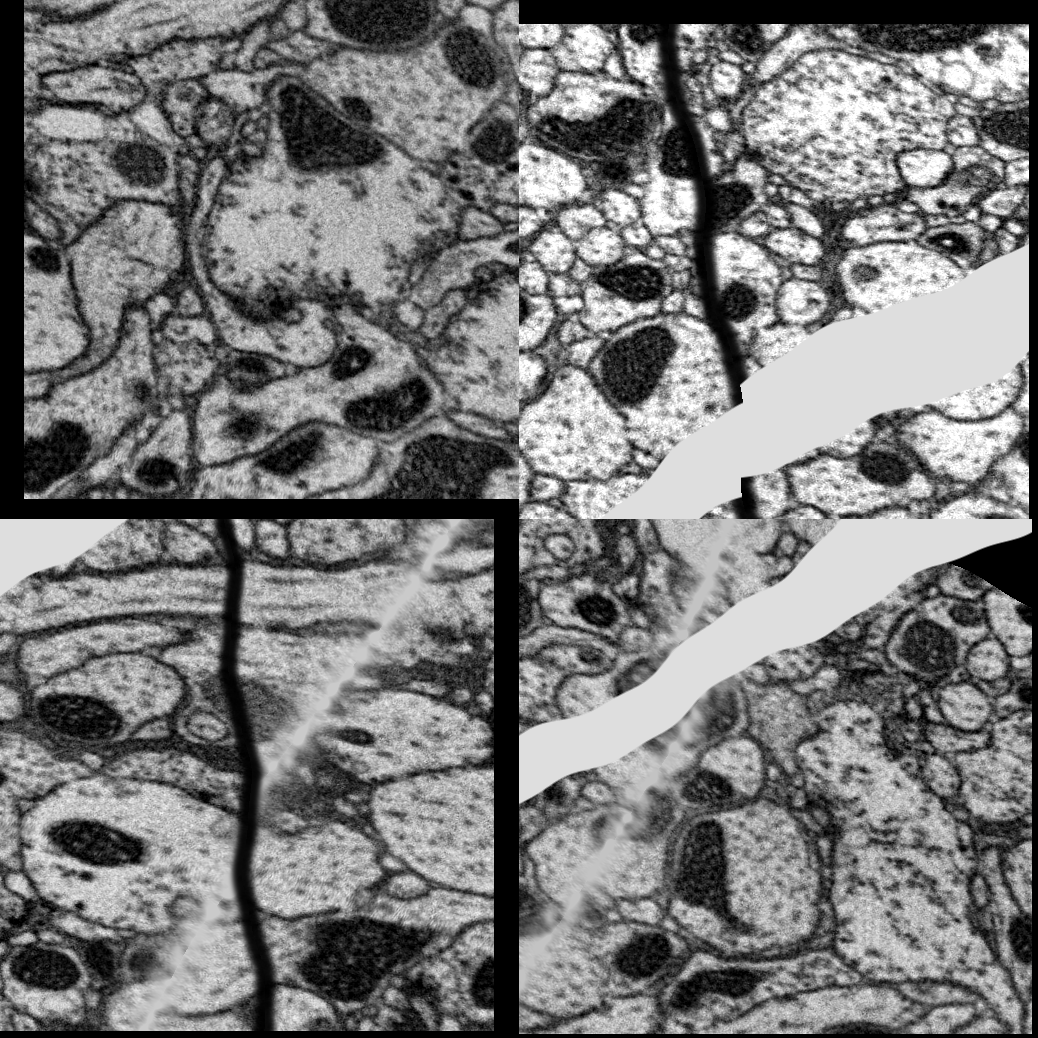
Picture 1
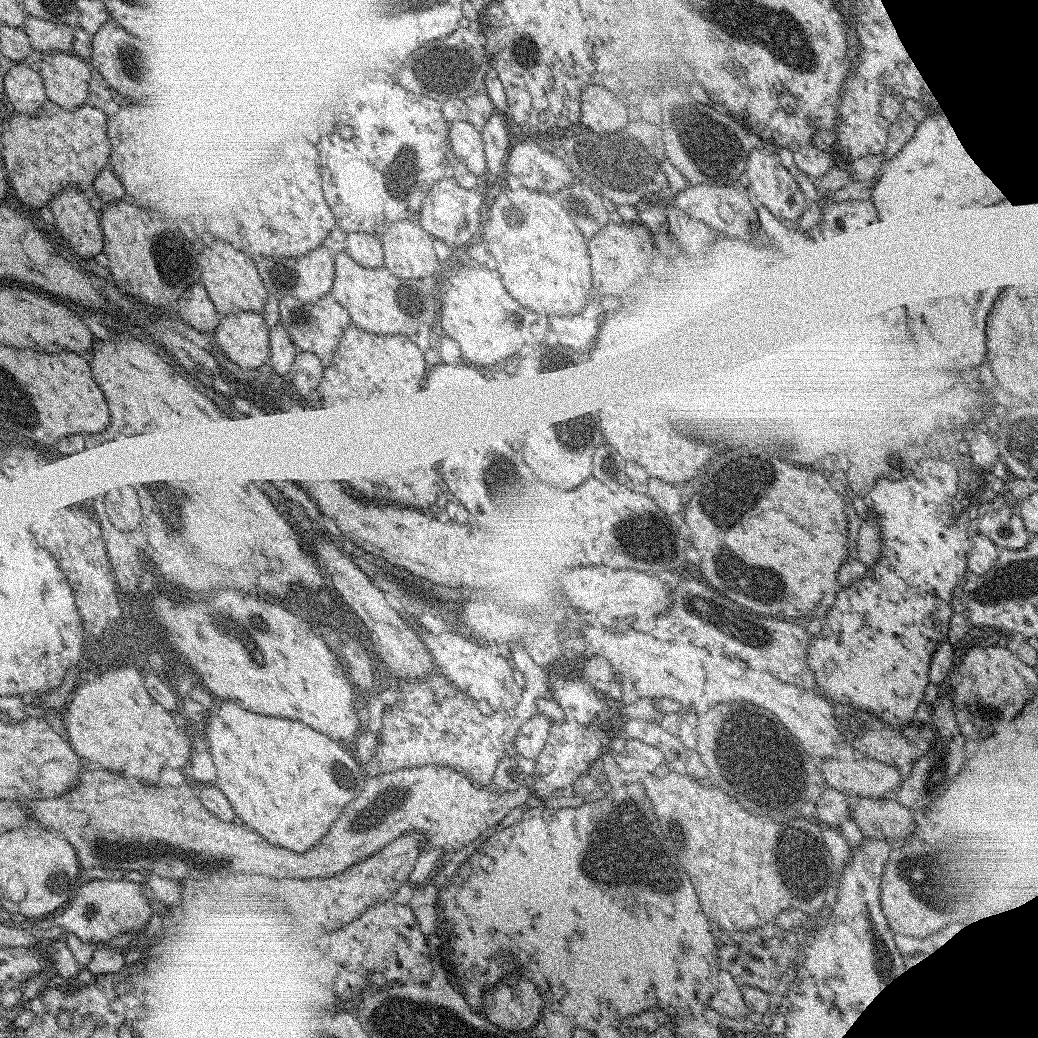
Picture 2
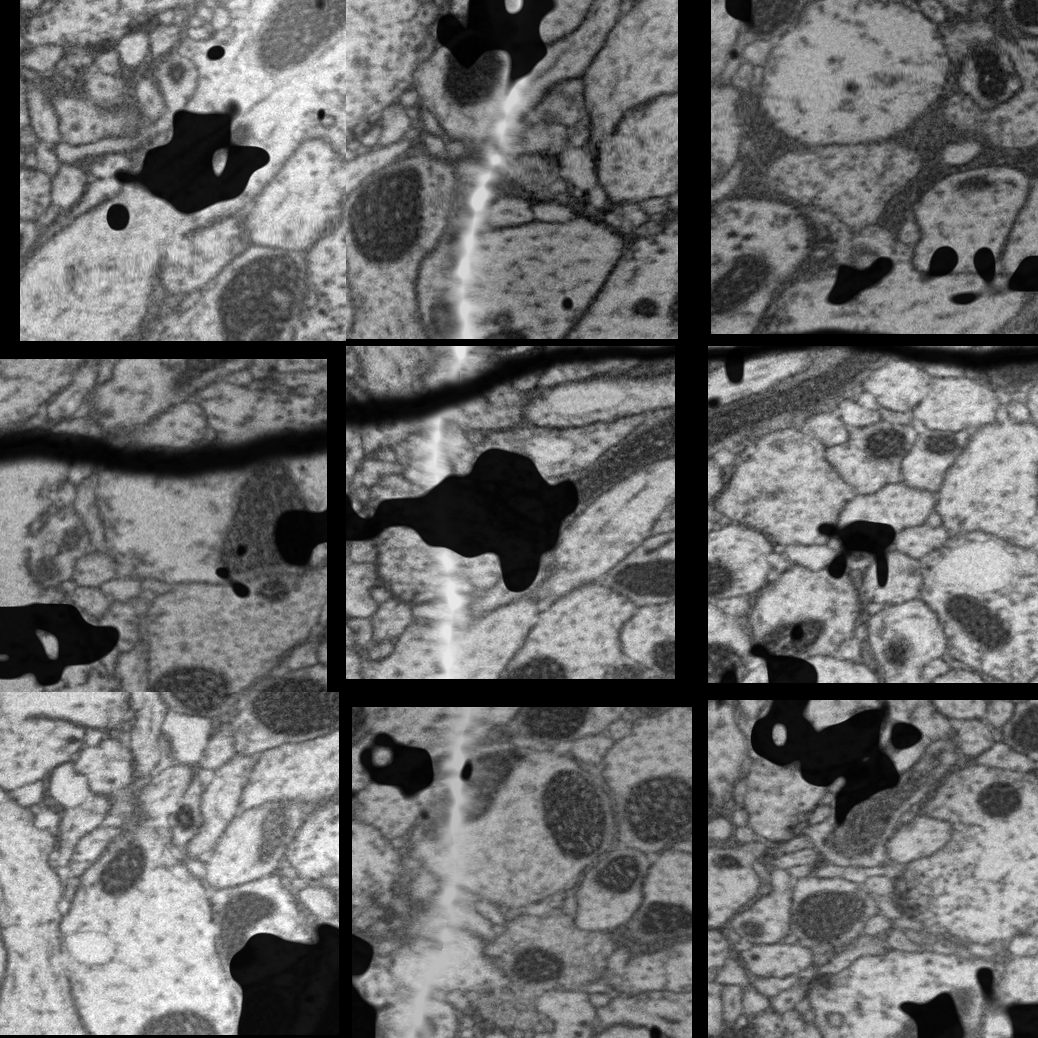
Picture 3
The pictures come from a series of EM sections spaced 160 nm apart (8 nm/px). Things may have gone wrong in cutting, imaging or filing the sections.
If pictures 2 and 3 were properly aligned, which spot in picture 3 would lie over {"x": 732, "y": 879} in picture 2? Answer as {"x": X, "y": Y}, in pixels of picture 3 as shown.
{"x": 203, "y": 626}

